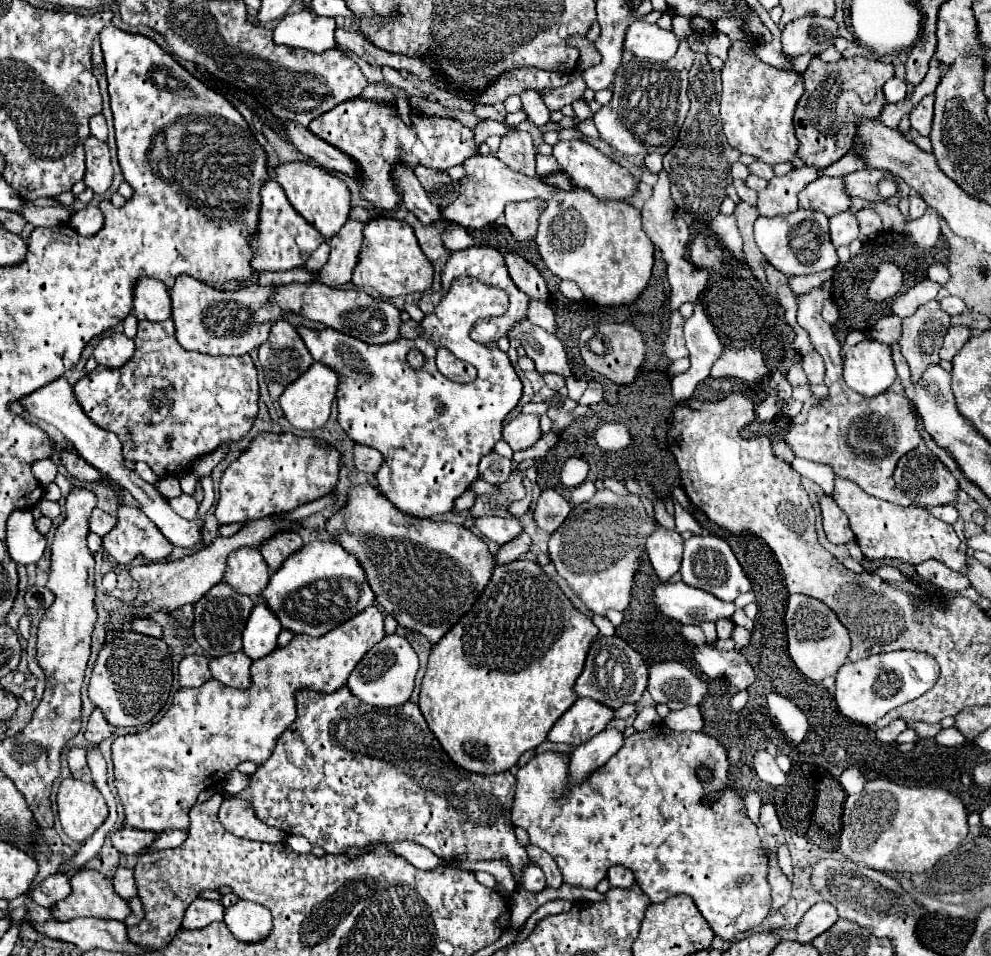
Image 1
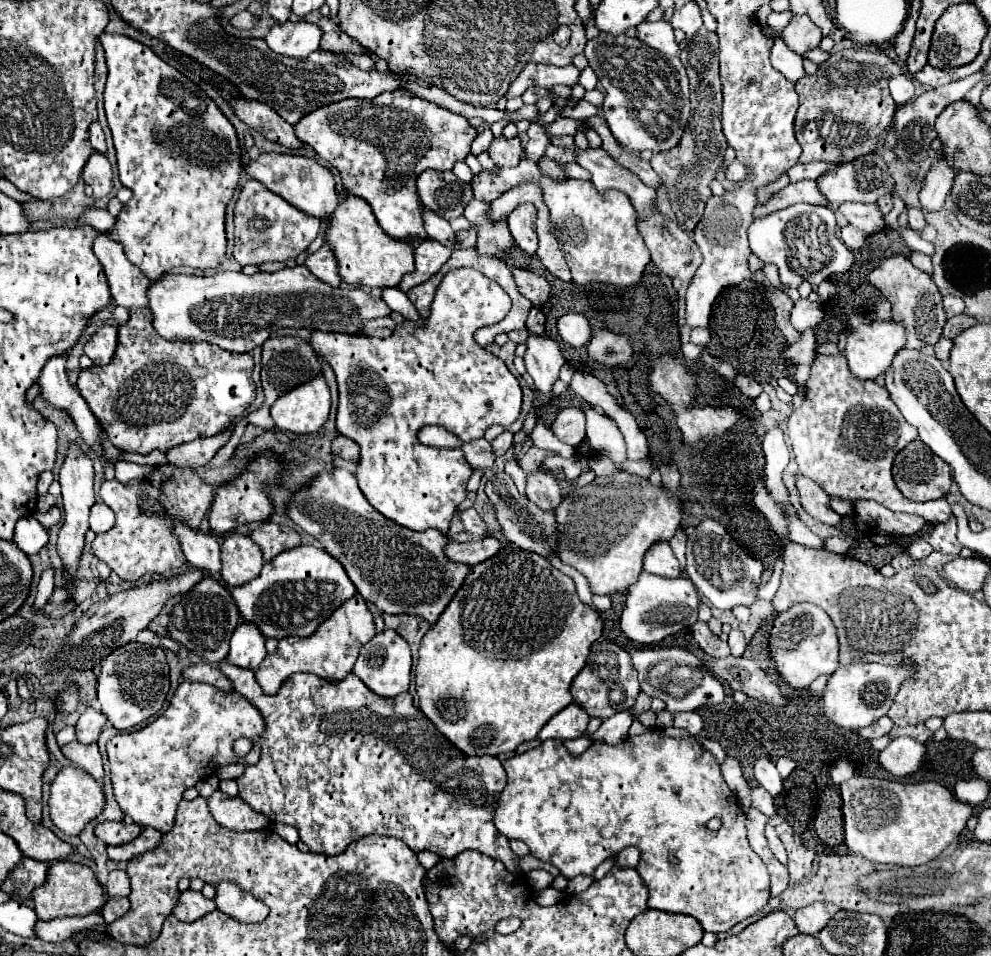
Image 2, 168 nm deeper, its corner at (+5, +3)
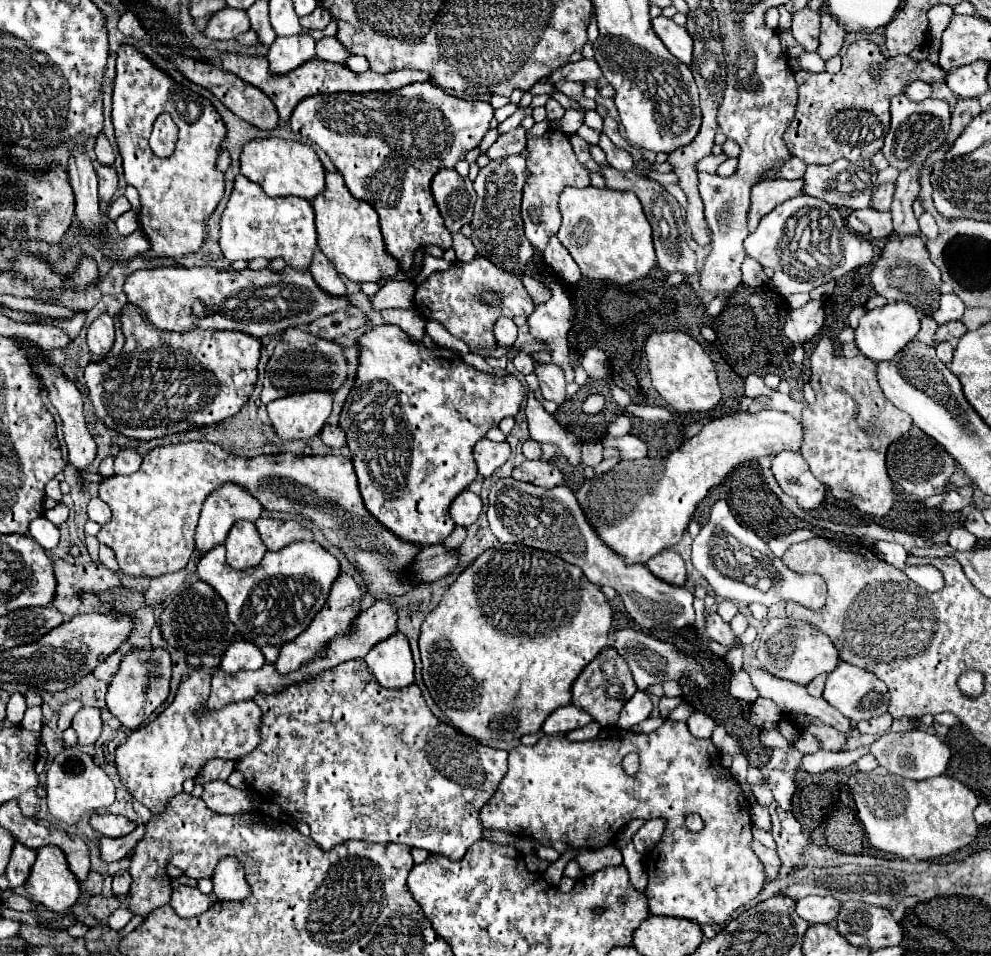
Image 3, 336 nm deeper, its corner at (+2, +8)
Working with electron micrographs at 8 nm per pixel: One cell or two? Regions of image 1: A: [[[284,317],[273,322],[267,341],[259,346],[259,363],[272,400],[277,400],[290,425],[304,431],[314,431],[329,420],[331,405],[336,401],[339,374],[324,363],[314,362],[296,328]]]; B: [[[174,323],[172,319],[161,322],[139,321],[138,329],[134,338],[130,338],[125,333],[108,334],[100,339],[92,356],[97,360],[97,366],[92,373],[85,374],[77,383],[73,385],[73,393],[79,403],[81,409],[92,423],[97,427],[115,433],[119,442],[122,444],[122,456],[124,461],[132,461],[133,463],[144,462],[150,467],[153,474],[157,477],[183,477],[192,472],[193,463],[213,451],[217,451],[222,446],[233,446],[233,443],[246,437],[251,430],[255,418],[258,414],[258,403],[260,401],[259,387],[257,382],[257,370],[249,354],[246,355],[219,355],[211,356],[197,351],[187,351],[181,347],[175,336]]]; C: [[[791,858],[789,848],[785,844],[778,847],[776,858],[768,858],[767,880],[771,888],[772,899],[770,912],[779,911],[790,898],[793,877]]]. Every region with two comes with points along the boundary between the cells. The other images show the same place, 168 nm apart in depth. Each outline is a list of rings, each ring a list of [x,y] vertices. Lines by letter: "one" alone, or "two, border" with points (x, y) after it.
A: two, border (314, 362), (292, 381), (278, 398)
B: two, border (133, 338), (134, 351), (124, 364), (117, 368), (108, 368), (97, 364)
C: two, border (776, 858), (778, 867), (791, 880)

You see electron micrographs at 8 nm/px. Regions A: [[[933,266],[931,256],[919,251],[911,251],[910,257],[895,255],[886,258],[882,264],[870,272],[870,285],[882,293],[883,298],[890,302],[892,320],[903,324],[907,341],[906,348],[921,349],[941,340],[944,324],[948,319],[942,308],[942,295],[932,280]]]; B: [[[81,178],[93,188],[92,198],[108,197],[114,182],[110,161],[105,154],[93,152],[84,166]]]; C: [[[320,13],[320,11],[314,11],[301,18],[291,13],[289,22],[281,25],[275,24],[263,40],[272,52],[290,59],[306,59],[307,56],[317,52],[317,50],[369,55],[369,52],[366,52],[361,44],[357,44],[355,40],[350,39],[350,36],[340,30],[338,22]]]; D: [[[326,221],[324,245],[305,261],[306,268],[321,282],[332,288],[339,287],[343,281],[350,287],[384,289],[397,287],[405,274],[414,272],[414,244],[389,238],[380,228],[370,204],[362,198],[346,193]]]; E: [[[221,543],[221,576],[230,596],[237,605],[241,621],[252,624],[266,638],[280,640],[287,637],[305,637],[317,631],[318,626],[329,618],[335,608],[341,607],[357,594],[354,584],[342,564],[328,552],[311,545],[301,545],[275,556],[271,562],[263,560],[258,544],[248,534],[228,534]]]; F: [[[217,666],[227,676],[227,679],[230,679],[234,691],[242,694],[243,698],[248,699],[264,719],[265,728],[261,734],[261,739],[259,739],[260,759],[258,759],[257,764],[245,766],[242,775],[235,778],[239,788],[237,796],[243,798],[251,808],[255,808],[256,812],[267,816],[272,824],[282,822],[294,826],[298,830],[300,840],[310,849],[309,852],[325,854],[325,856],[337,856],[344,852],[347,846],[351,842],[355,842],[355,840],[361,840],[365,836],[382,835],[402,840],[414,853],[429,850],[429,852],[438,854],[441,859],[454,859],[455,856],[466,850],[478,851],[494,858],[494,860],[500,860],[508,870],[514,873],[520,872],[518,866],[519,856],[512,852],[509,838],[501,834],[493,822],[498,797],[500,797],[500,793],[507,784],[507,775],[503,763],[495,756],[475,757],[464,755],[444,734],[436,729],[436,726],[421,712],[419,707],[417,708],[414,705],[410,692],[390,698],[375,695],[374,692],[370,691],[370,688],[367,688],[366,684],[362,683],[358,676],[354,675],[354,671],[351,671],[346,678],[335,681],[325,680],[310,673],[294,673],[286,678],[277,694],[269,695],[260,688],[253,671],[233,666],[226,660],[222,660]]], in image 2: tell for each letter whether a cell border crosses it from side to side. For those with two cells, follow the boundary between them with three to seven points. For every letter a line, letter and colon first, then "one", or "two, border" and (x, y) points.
A: two, border (909, 257), (908, 259), (913, 265), (930, 275)
B: one
C: two, border (289, 21), (294, 22), (300, 19), (313, 23), (321, 31), (321, 49)
D: two, border (324, 245), (333, 254), (337, 264), (337, 273), (341, 280)
E: two, border (265, 562), (259, 573), (251, 580), (240, 585), (224, 584)
F: one

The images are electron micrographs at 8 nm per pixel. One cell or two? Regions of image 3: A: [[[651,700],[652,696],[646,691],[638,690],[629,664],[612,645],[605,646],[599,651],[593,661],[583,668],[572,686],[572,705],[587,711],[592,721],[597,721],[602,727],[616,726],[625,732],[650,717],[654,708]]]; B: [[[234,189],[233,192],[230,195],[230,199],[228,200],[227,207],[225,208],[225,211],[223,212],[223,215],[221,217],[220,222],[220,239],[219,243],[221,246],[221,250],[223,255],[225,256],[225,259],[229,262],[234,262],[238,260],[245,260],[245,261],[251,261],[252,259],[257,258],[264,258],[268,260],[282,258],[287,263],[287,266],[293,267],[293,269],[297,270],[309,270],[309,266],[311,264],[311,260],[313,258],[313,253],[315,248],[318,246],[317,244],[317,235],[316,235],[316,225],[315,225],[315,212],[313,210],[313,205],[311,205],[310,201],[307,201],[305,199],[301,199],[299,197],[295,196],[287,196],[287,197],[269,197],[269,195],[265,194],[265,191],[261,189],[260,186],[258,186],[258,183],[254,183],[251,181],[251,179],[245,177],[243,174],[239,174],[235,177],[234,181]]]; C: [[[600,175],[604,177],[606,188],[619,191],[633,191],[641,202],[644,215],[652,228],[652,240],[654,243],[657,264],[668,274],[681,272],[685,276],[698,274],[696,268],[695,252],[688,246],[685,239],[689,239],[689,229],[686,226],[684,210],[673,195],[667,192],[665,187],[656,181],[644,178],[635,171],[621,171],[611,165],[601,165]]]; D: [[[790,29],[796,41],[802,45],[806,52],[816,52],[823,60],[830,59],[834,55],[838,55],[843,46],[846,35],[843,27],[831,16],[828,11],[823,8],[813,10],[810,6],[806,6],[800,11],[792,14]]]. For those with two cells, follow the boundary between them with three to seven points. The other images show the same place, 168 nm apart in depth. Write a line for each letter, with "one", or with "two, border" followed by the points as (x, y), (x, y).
A: two, border (637, 689), (620, 709), (614, 723), (615, 725)
B: one
C: one
D: two, border (817, 10), (816, 12), (819, 15), (819, 43), (816, 52)

